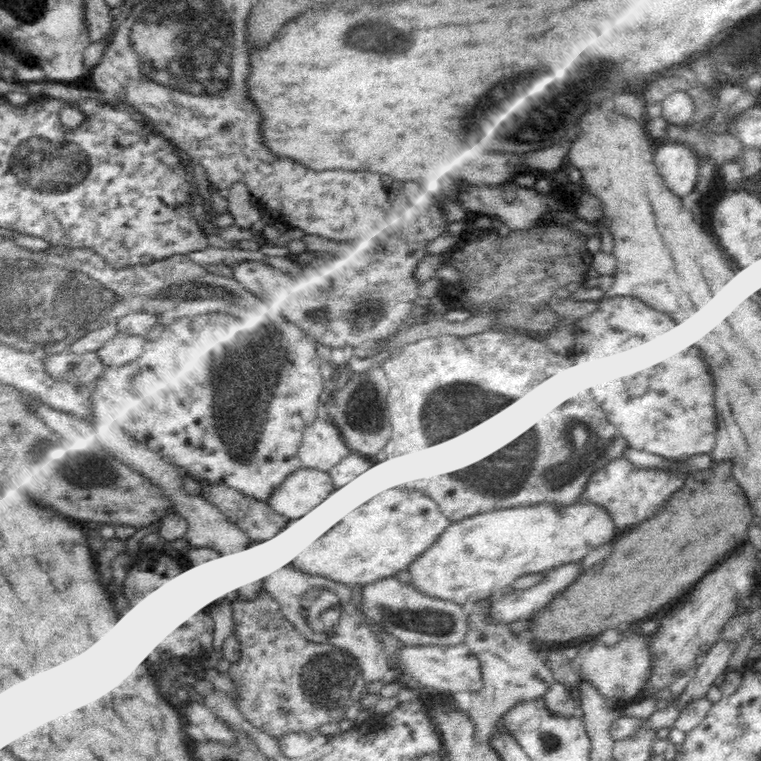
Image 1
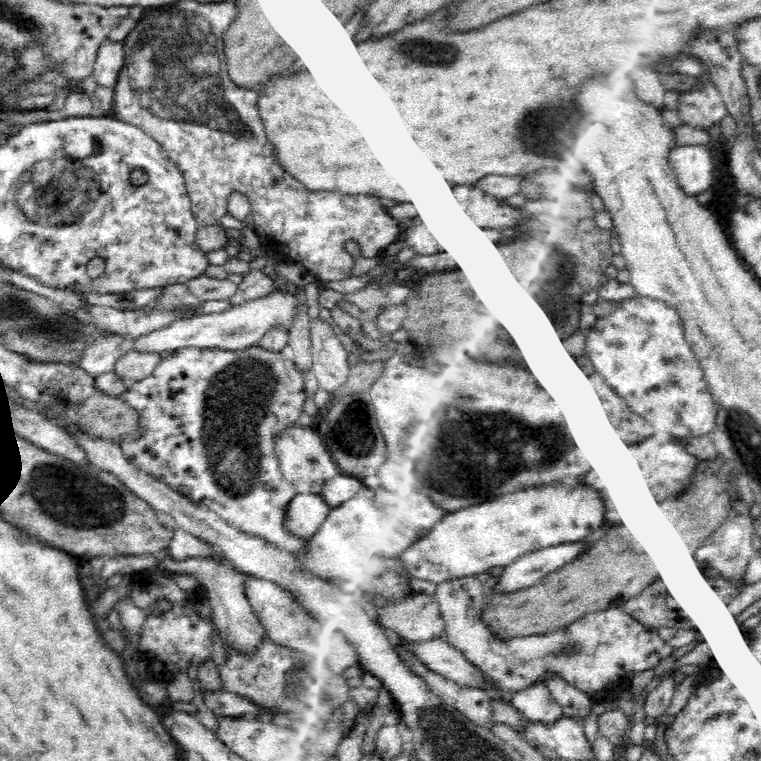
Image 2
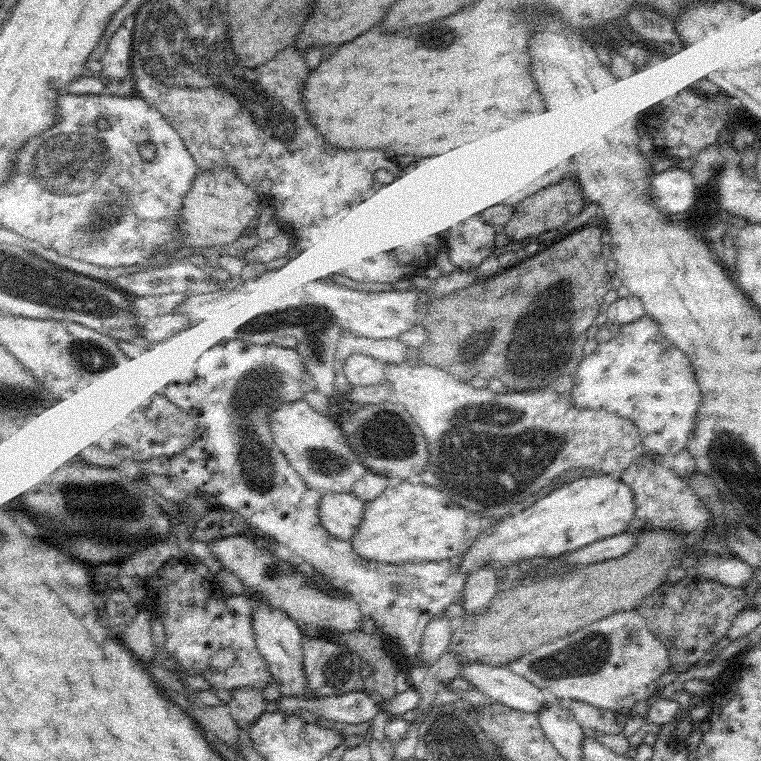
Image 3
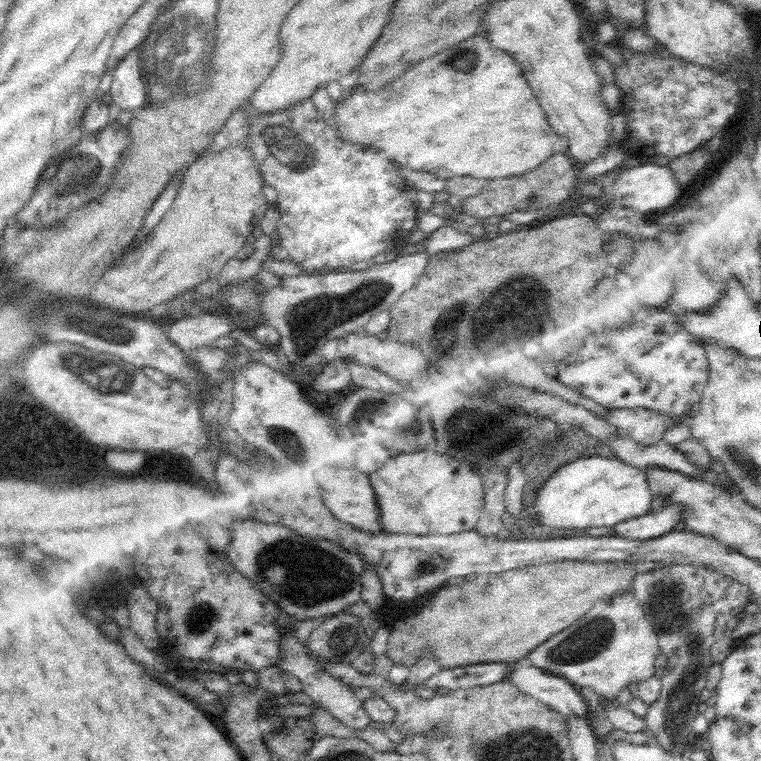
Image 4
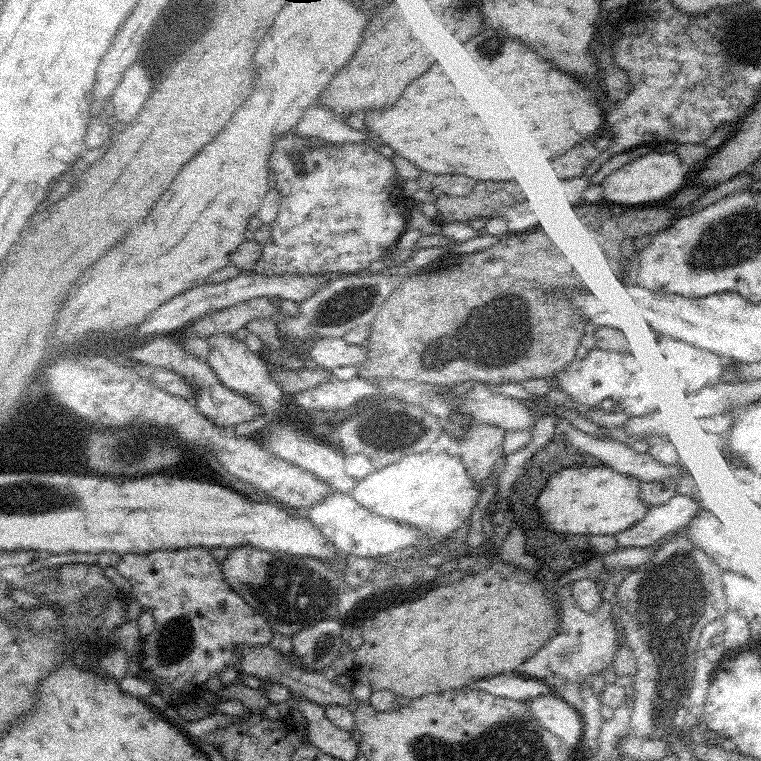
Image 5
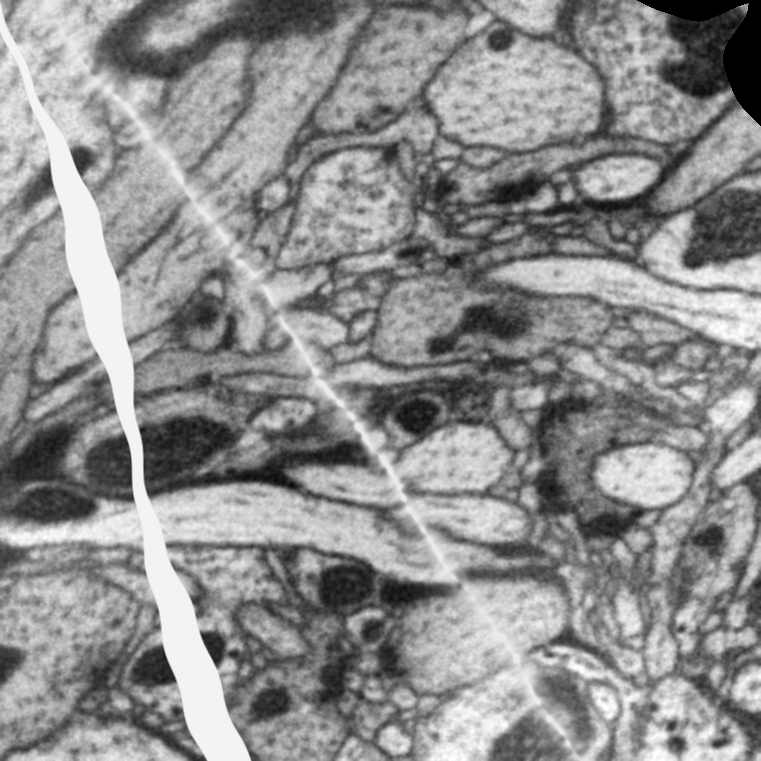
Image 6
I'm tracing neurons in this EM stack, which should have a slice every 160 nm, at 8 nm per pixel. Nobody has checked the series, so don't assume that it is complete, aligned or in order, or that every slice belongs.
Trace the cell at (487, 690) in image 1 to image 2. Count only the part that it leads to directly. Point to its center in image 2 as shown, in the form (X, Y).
(599, 654)

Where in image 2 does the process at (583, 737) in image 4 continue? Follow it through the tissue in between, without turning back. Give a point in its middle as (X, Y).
(536, 703)

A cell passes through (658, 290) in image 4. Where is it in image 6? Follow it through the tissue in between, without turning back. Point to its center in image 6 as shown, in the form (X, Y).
(733, 240)

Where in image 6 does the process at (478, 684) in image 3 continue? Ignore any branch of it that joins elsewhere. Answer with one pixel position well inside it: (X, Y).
(603, 697)

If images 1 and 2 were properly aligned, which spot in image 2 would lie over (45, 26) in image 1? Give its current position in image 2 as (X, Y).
(53, 53)

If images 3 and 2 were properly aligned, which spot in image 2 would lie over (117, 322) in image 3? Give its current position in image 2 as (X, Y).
(109, 351)

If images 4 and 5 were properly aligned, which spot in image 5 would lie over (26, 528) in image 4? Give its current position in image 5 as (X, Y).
(29, 526)

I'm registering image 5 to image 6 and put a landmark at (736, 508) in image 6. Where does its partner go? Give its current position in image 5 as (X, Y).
(707, 532)

